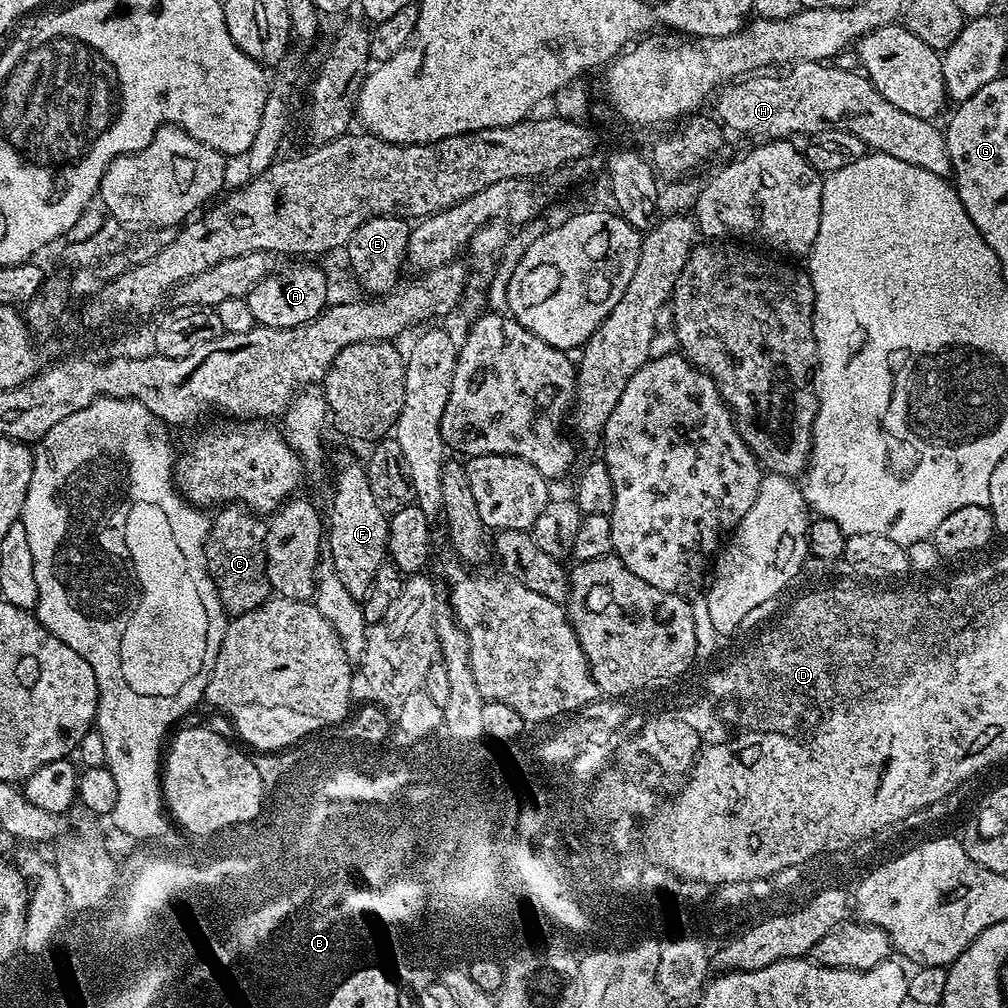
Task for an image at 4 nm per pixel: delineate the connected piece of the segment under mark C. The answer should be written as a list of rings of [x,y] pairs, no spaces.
[[[226,504],[219,509],[215,517],[211,517],[208,526],[208,537],[204,543],[206,554],[206,566],[214,586],[218,590],[218,598],[222,602],[225,613],[235,618],[253,612],[259,604],[269,599],[270,589],[268,586],[268,575],[266,574],[266,530],[267,523],[250,508],[243,504]]]

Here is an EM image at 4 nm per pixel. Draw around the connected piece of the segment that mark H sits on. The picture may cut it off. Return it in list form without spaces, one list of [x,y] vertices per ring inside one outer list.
[[[805,60],[781,72],[784,72],[781,76],[752,74],[727,85],[715,97],[715,100],[717,99],[715,115],[719,123],[725,129],[733,128],[736,132],[745,132],[748,136],[760,136],[756,138],[767,138],[768,140],[791,136],[808,138],[815,133],[823,132],[827,126],[837,133],[839,131],[849,132],[850,135],[857,136],[862,143],[869,144],[872,152],[890,154],[890,158],[898,158],[914,166],[922,166],[922,170],[930,170],[945,178],[952,176],[952,163],[948,153],[948,143],[944,140],[944,132],[936,129],[932,120],[914,118],[914,114],[906,114],[906,110],[898,110],[898,106],[886,102],[886,98],[878,94],[878,90],[868,81],[867,76],[859,71],[847,72],[834,68],[828,62]]]

